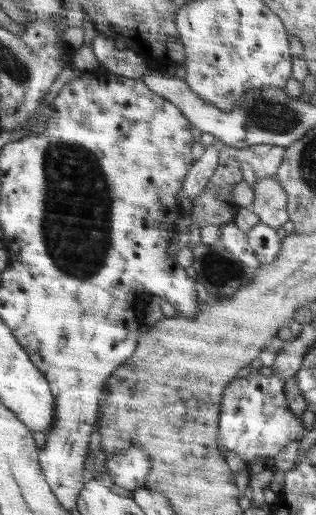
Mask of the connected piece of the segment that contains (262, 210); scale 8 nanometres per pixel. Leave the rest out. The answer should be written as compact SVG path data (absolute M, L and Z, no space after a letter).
M275 176L258 178L250 187L255 200L249 210L259 216L261 223L275 229L282 227L288 221L287 195Z

